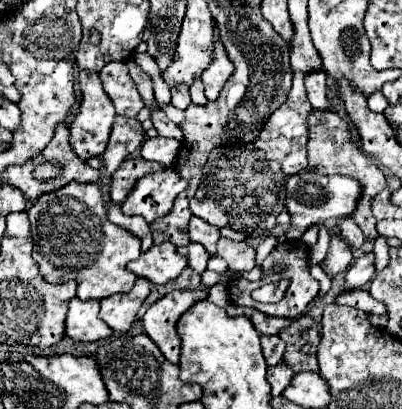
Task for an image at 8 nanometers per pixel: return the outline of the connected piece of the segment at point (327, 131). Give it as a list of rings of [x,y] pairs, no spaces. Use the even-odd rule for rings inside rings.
[[[312,110],[308,116],[308,170],[316,174],[342,174],[360,182],[362,194],[350,218],[362,228],[366,242],[374,240],[378,232],[376,232],[376,218],[372,216],[372,210],[370,210],[370,198],[386,186],[386,178],[380,172],[378,164],[372,162],[372,158],[364,156],[362,150],[358,150],[358,144],[350,136],[348,122],[340,118],[336,112]]]

